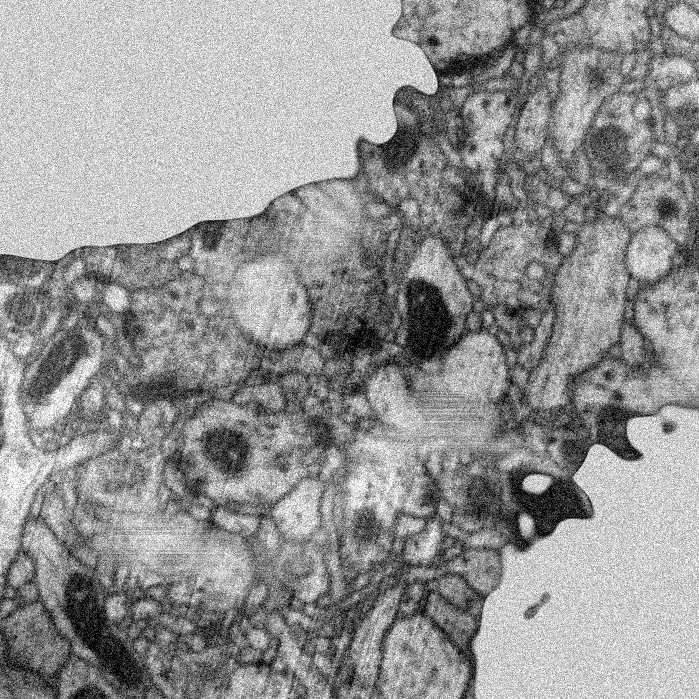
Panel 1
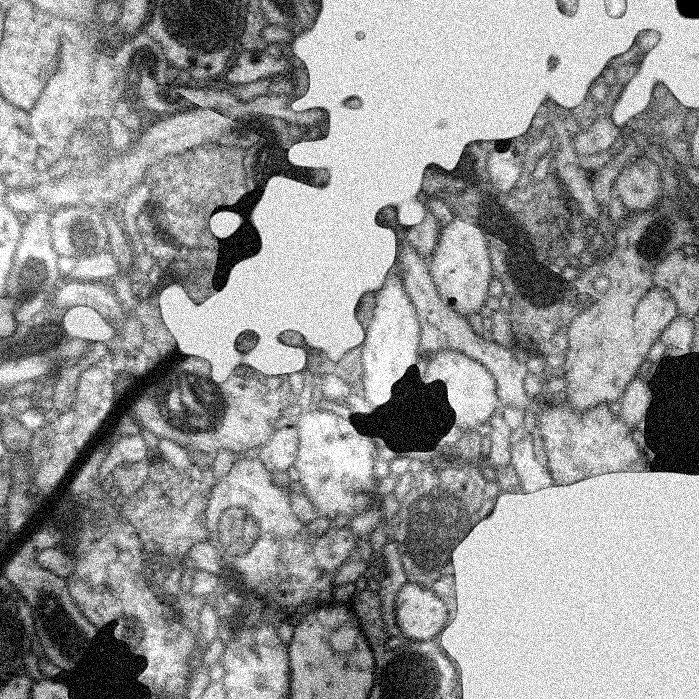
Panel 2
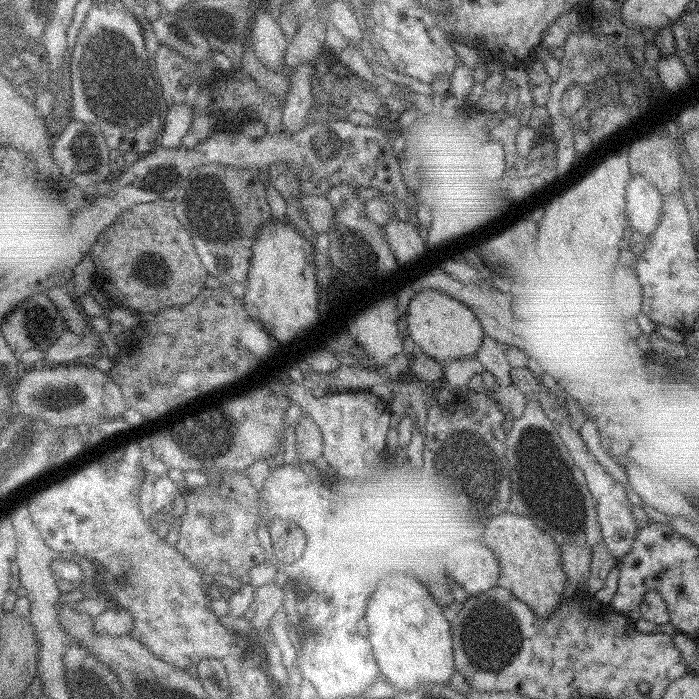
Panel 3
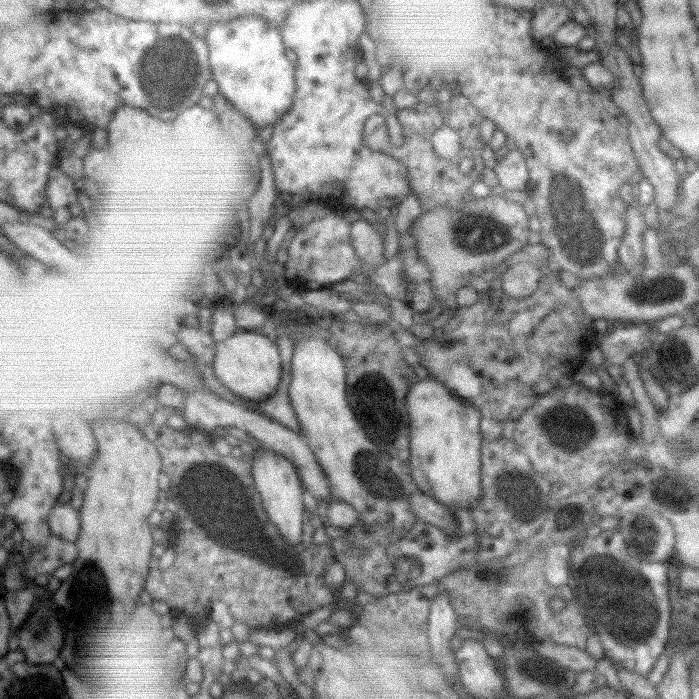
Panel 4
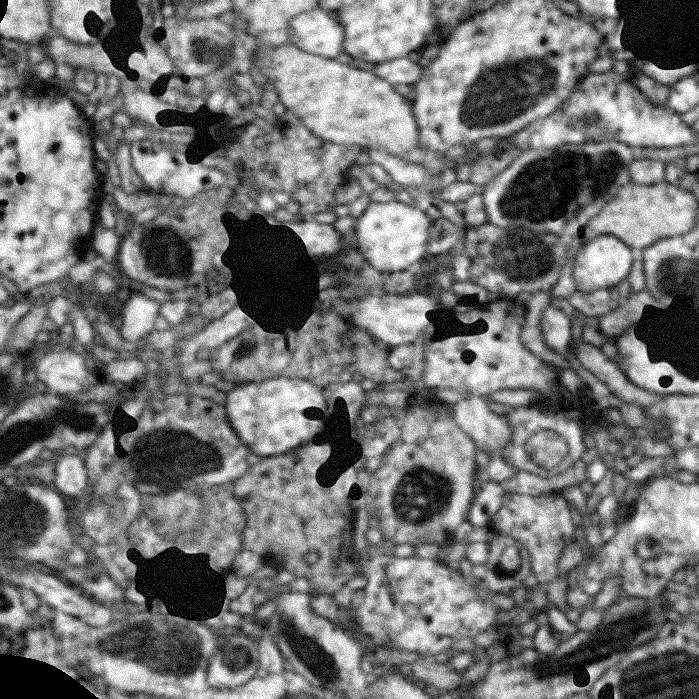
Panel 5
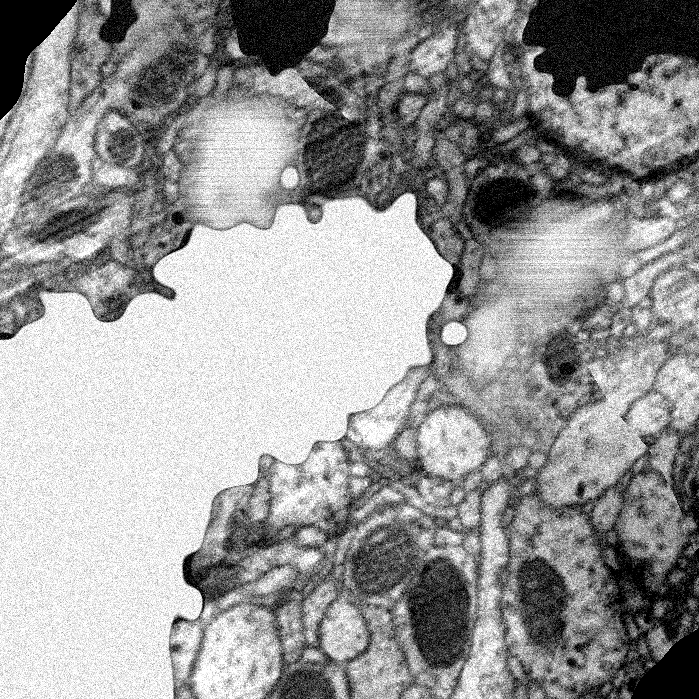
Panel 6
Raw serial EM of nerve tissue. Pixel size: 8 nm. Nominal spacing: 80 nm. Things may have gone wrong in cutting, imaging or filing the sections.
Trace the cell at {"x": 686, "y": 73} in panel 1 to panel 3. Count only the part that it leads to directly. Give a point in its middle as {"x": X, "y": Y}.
{"x": 674, "y": 77}

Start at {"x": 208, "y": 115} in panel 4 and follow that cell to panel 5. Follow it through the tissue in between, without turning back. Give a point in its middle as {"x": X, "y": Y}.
{"x": 603, "y": 263}

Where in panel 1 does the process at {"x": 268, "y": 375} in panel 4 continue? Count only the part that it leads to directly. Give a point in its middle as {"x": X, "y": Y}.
{"x": 473, "y": 368}

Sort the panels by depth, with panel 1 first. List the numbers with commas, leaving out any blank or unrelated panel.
1, 5, 6, 2, 3, 4

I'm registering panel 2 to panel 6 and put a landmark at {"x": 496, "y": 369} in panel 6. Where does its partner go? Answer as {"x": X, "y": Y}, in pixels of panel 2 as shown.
{"x": 478, "y": 307}

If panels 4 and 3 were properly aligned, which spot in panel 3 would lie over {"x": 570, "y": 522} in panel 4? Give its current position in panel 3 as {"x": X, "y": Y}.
{"x": 159, "y": 172}

